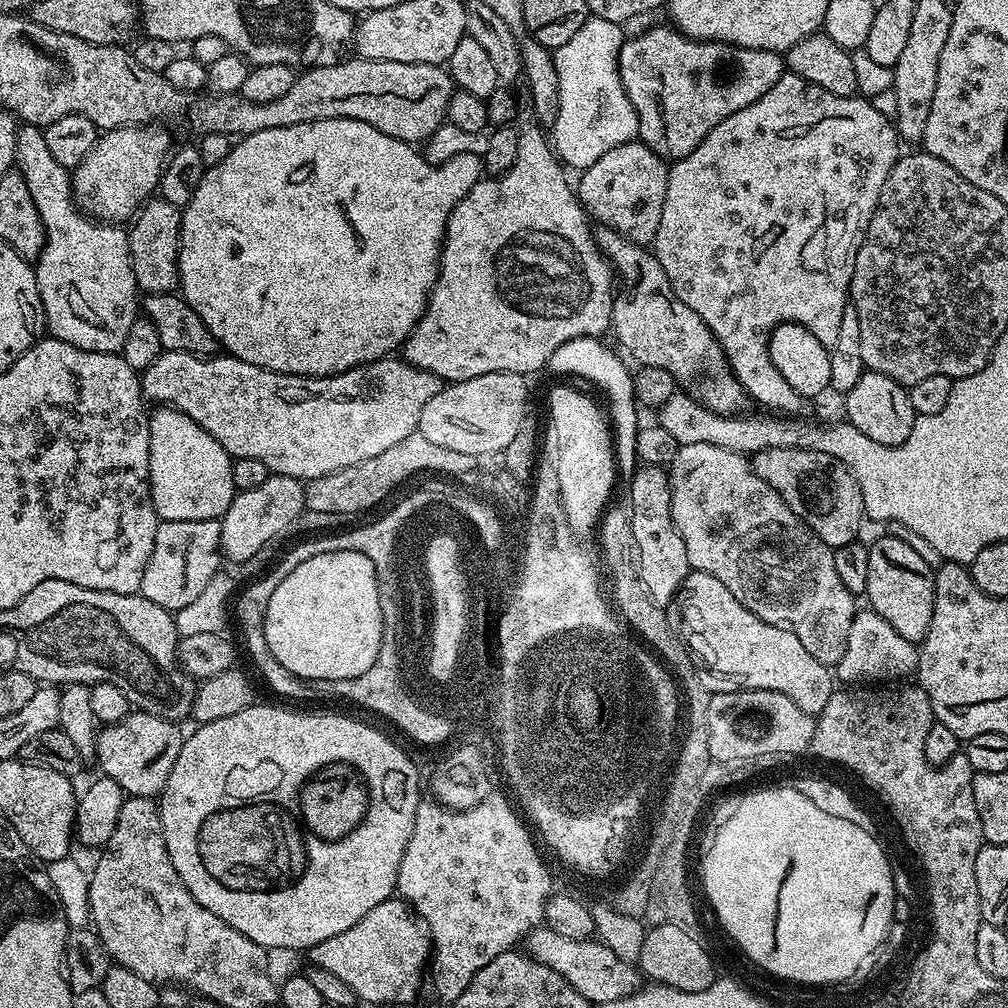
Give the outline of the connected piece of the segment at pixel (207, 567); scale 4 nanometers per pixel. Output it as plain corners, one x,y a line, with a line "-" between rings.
160,520
154,534
154,550
142,574
139,595
174,614
182,610
182,606
190,606
190,602
194,602
194,598
198,598
198,594
206,590
210,578
221,571
220,560
222,561
219,520

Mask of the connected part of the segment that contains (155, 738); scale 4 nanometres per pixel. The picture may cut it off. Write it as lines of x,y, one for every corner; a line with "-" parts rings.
129,711
128,716
119,720
117,724
109,724
99,729
96,738
95,763
100,763
99,771
114,782
118,782
118,786
122,786
122,790
128,796
159,797
170,778
170,770
174,770
174,762
178,762
178,754
186,739
185,733
180,733
180,727
177,721
167,720
149,712

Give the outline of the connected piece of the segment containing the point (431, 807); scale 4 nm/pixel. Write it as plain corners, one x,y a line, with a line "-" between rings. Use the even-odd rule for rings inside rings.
488,795
482,802
478,802
478,806
459,810
447,807
435,799
432,799
433,801
428,800
428,798
421,799
416,811
414,830
410,834
410,842
406,846
406,854
402,854
402,866
398,866
396,892
399,899
414,909
430,937
430,972
431,975
432,972
436,975
436,988
440,991
440,996
445,1002
456,1000
458,994
462,994
462,990
466,990
466,986
470,986
474,974
478,974
478,970
482,970
482,966
494,962
494,958
498,958
498,954
513,951
519,945
516,944
519,940
521,943
532,929
539,928
544,924
544,907
549,896
553,895
554,892
552,876
548,873
548,868
544,865
539,850
536,849
537,841
534,839
529,825
525,823
521,813
512,804
513,809
508,805
509,797
507,795
505,795
506,797
496,795

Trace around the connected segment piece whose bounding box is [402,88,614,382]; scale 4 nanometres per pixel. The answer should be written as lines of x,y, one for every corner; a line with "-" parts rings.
522,88
516,92
516,110
512,127
518,134
518,158
514,158
514,166
510,170
499,173
496,178
482,178
474,185
460,203
454,206
454,210
448,219
448,229
444,232
444,246
440,254
440,275
436,278
436,284
428,295
428,308
417,322
416,328
402,345
403,359
408,363
426,370
430,374
440,377
444,382
455,382
457,380
469,380
482,374
494,374
495,372
519,372
529,374
543,369
548,359
560,346
570,342
571,339
583,336
603,337
612,327
612,276
614,269
607,256
601,252
596,245
596,238
590,225
589,217
586,215
573,185
568,185
564,177
565,169
562,161
556,155
545,129
537,118
534,110
534,98
528,89

